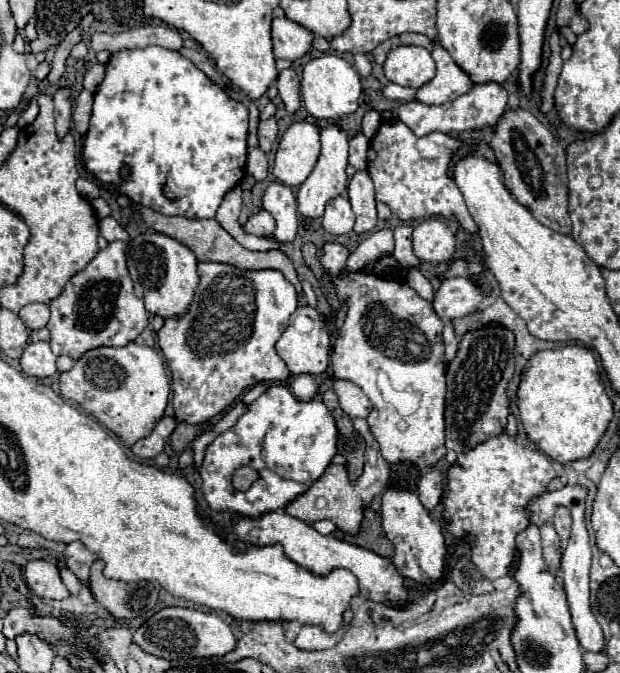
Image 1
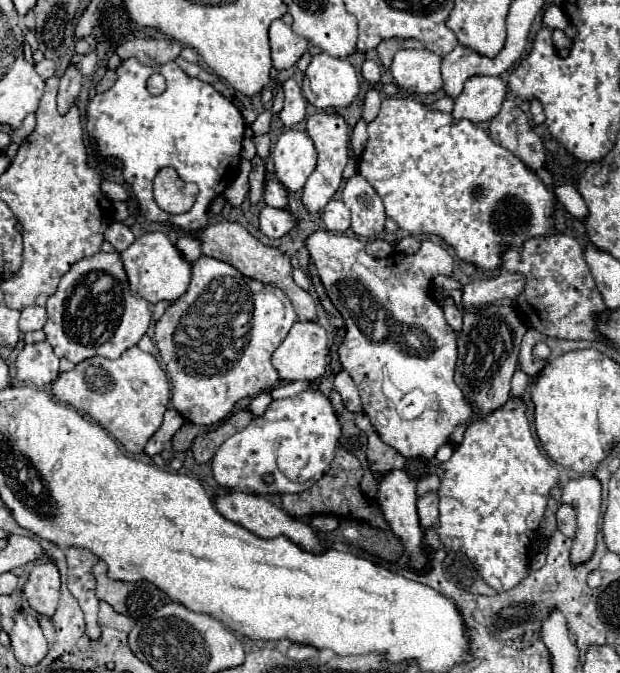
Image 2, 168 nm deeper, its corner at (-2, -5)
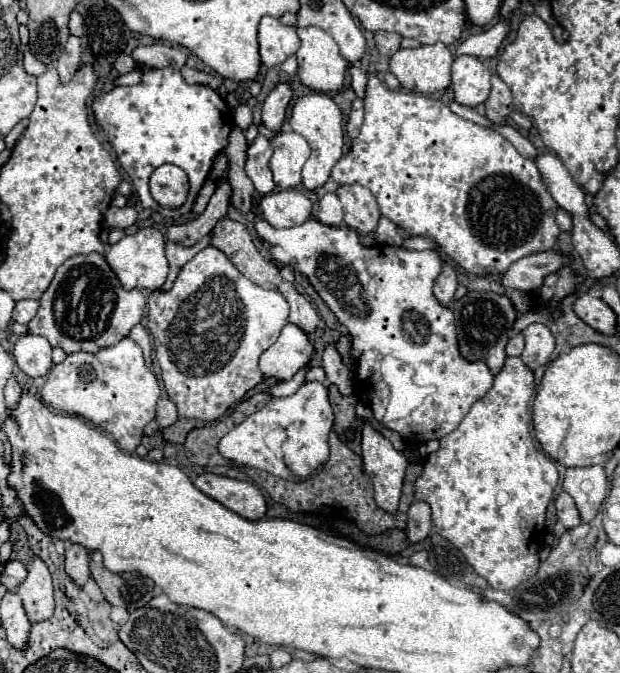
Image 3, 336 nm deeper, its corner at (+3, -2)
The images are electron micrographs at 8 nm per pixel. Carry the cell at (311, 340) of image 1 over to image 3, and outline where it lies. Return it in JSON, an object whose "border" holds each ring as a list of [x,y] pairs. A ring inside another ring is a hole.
{"border":[[[286,324],[278,340],[260,356],[260,370],[264,378],[290,380],[302,366],[310,364],[314,344],[308,334],[294,324]]]}

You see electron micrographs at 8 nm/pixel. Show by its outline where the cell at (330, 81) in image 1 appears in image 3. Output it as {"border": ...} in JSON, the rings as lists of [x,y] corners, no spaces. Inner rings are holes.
{"border":[[[306,26],[296,30],[302,42],[302,46],[296,52],[298,76],[302,84],[318,92],[340,90],[344,84],[344,74],[348,66],[354,66],[354,64],[346,62],[338,54],[336,42],[322,28]]]}

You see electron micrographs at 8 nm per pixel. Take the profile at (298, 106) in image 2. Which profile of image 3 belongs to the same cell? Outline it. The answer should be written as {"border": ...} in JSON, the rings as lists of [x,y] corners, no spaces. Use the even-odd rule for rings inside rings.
{"border":[[[280,84],[268,94],[268,98],[262,104],[262,124],[268,130],[280,132],[282,124],[286,122],[286,110],[290,98],[292,98],[292,88],[288,84]]]}

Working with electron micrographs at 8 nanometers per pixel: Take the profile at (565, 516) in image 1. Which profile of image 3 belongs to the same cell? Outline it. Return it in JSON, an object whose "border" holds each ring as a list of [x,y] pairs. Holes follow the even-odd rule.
{"border":[[[562,492],[558,498],[556,498],[556,514],[558,514],[558,520],[570,530],[574,526],[578,526],[582,520],[580,520],[580,512],[574,504],[574,498],[568,494],[568,492]]]}

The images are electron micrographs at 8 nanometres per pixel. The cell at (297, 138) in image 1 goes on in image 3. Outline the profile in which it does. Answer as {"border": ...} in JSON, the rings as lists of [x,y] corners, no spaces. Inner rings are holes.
{"border":[[[282,130],[274,136],[272,146],[274,154],[270,158],[270,170],[274,184],[280,188],[300,186],[300,172],[310,156],[310,146],[306,144],[306,140],[292,130]]]}

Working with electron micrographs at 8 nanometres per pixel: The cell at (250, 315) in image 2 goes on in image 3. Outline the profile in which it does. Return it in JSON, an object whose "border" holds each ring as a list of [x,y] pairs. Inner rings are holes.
{"border":[[[208,244],[204,250],[200,250],[188,264],[184,264],[172,284],[170,290],[154,290],[150,292],[148,296],[148,330],[154,338],[154,350],[156,350],[156,358],[158,358],[158,364],[162,368],[162,380],[164,380],[164,386],[166,386],[166,392],[168,392],[168,398],[178,406],[178,414],[184,416],[184,418],[196,418],[196,420],[218,420],[234,402],[238,402],[248,390],[252,390],[256,384],[260,384],[264,380],[260,368],[258,368],[258,358],[264,350],[268,350],[274,342],[276,342],[276,336],[280,334],[280,330],[286,326],[286,320],[288,320],[288,302],[286,298],[278,292],[278,290],[264,290],[260,288],[258,284],[250,282],[230,260],[228,256],[214,248],[212,244]]]}

